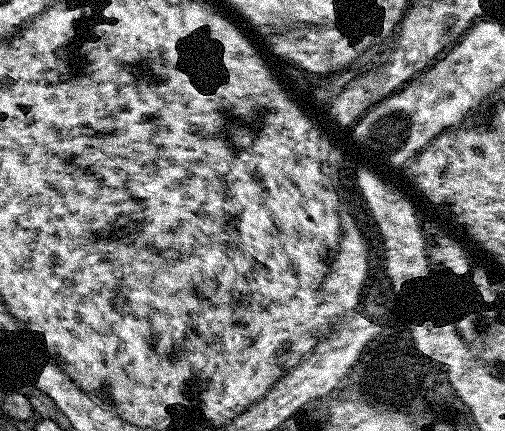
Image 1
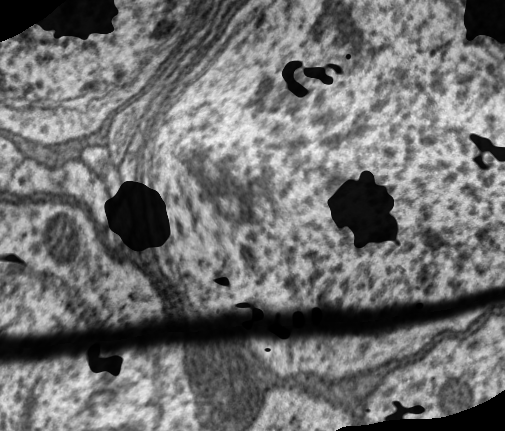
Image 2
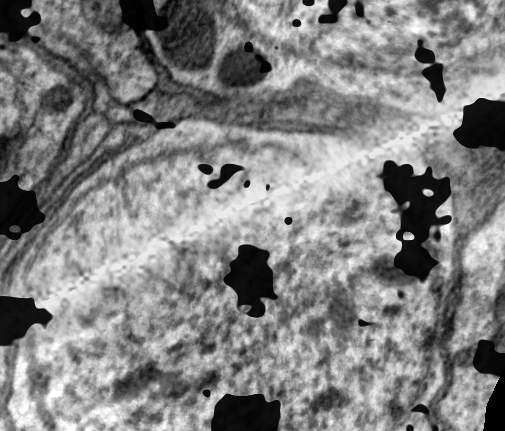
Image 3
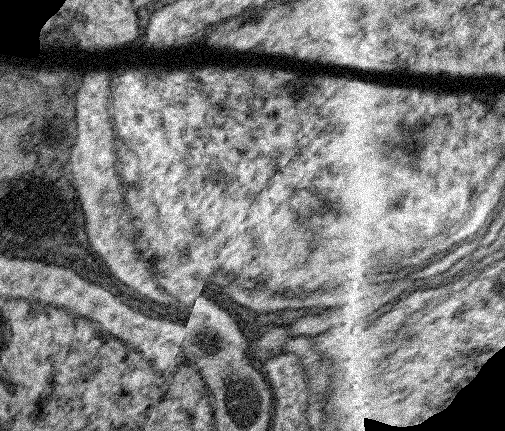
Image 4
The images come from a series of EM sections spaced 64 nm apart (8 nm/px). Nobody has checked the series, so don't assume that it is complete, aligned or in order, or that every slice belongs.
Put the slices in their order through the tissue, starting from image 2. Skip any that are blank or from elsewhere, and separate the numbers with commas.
2, 1, 4, 3

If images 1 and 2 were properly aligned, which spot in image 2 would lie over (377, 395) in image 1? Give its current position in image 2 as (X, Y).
(253, 407)

